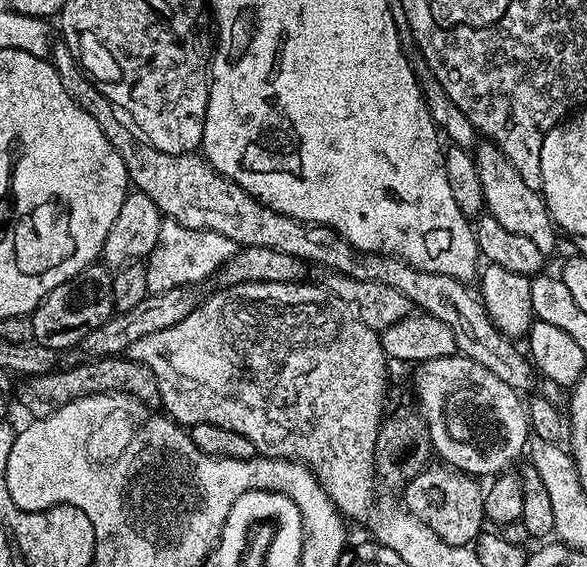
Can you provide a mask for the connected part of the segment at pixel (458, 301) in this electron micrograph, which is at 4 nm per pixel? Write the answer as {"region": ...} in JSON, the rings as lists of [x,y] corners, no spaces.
{"region":[[[65,43],[55,44],[52,49],[52,64],[60,75],[60,83],[64,83],[64,91],[68,91],[68,95],[72,95],[72,99],[76,99],[76,103],[80,103],[80,107],[84,107],[84,111],[88,111],[88,115],[92,115],[92,119],[96,119],[96,123],[100,123],[100,131],[104,131],[104,139],[108,139],[108,143],[112,143],[112,147],[116,147],[116,155],[120,155],[120,159],[124,159],[124,167],[127,175],[130,176],[131,186],[137,192],[148,195],[162,212],[163,218],[175,220],[176,223],[183,224],[184,227],[219,232],[220,235],[232,239],[235,246],[238,247],[251,245],[252,247],[268,247],[272,251],[284,251],[284,255],[298,257],[304,263],[315,261],[316,264],[323,265],[326,271],[341,273],[343,277],[351,277],[357,281],[384,283],[388,287],[396,287],[396,291],[400,291],[400,295],[404,295],[407,302],[415,310],[440,319],[440,323],[445,323],[451,329],[452,335],[456,335],[456,347],[461,356],[480,363],[480,367],[488,367],[488,371],[492,371],[497,377],[504,379],[504,383],[508,383],[508,387],[518,390],[519,394],[526,395],[531,392],[529,389],[533,387],[534,377],[536,378],[533,364],[523,354],[522,358],[514,350],[513,345],[515,344],[511,338],[502,334],[492,323],[488,311],[482,305],[481,296],[475,290],[473,293],[467,282],[456,279],[452,275],[420,271],[416,267],[407,265],[399,257],[389,257],[383,253],[365,253],[354,245],[348,244],[337,231],[330,229],[327,225],[297,221],[280,211],[272,211],[272,207],[268,207],[252,195],[248,195],[248,191],[244,191],[244,187],[240,187],[232,179],[217,173],[206,162],[205,157],[197,152],[168,155],[164,151],[152,147],[149,141],[145,140],[142,134],[138,132],[133,119],[116,103],[112,103],[112,99],[108,99],[108,95],[104,95],[98,90],[97,84],[82,68],[75,50],[71,46]]]}

